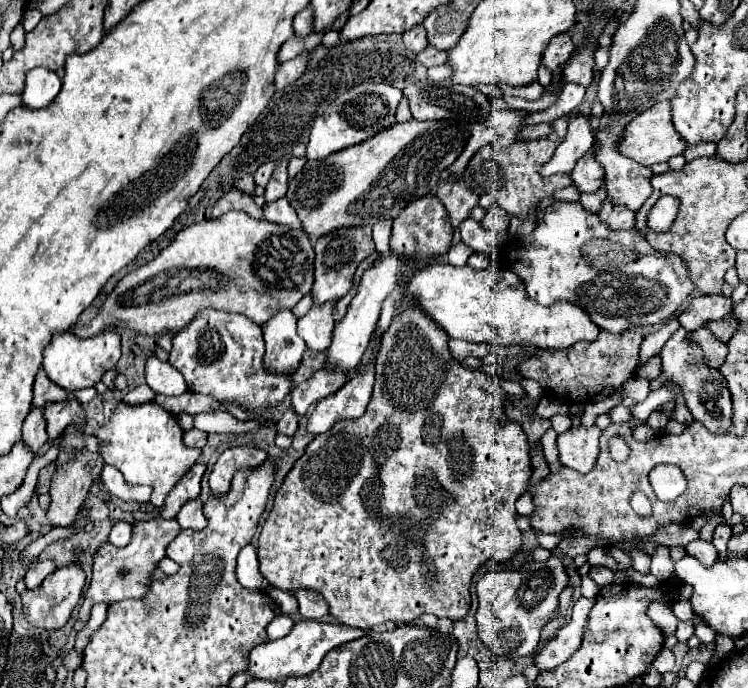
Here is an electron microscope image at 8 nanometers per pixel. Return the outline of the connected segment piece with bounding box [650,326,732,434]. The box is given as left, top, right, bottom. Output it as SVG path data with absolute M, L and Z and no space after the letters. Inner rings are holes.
M682 326L670 336L670 340L660 350L662 358L662 374L656 380L650 381L650 390L657 390L665 382L674 382L682 388L682 394L686 398L686 406L694 414L696 420L700 420L710 432L732 432L732 398L730 390L726 390L726 380L722 378L720 370L710 368L706 364L706 358L696 342L690 338L690 330L684 330Z

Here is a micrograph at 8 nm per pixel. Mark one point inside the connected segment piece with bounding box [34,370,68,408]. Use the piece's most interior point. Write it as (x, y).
(45, 392)

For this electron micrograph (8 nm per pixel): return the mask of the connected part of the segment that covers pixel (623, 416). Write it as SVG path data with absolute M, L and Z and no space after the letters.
M623 404L614 407L612 410L610 410L609 414L612 423L632 422L636 425L641 424L639 421L632 417L630 409Z

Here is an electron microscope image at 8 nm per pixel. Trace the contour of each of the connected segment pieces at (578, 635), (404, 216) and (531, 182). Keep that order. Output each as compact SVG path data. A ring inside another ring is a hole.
M578 598L578 602L572 608L572 620L564 628L556 632L550 640L542 644L542 648L534 654L534 664L540 670L554 670L562 662L566 662L582 644L584 632L586 632L586 622L588 614L594 606L594 600L588 598Z
M422 196L414 202L410 202L396 218L392 224L392 240L390 246L394 252L404 254L414 260L422 260L424 264L418 264L418 268L430 264L434 258L440 254L448 254L452 246L452 232L454 228L450 226L450 216L446 214L446 208L442 202L438 202L438 196Z
M538 138L538 140L522 140L514 142L508 148L494 150L490 146L482 146L468 162L462 180L468 184L468 188L476 194L494 194L498 204L512 216L528 218L528 210L536 206L540 200L552 196L556 190L572 186L570 174L556 174L554 178L542 178L540 168L550 160L550 156L556 150L556 142L552 138Z

